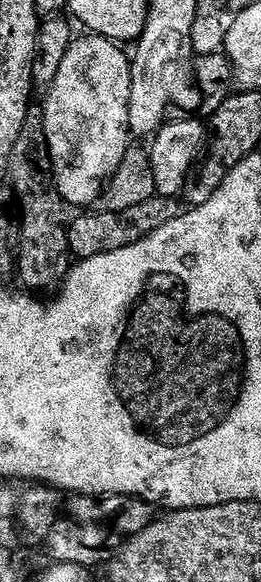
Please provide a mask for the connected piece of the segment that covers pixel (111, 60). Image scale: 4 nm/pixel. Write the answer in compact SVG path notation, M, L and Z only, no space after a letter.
M81 33L72 40L56 70L55 79L44 92L45 103L41 107L43 129L49 146L49 156L53 166L53 180L66 204L96 204L105 183L115 173L126 147L131 143L131 132L127 121L127 105L131 97L130 56L120 51L114 40Z

